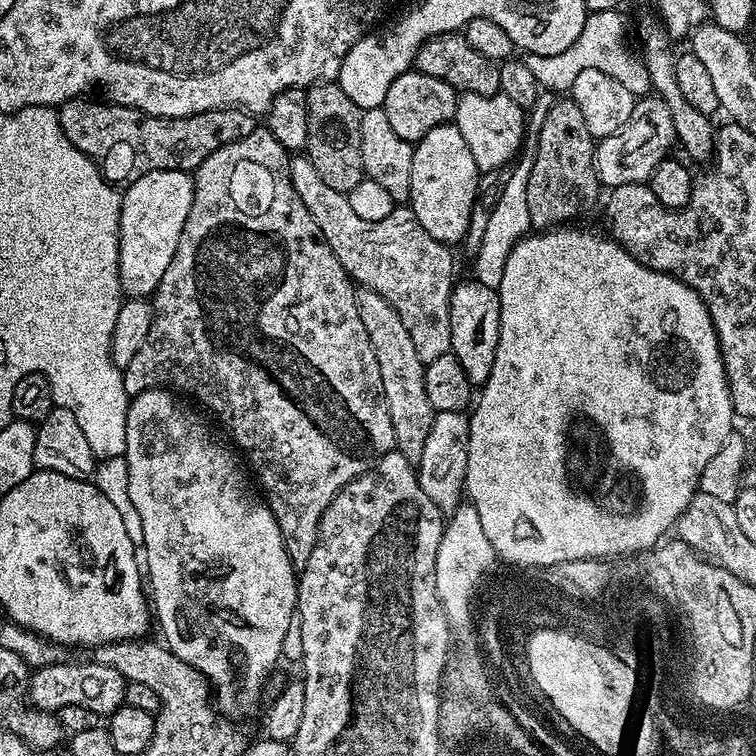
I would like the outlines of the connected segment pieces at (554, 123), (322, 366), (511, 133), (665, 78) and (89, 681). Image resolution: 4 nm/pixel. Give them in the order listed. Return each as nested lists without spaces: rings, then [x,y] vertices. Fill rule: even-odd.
[[[560,98],[544,112],[534,145],[534,164],[526,187],[527,209],[533,229],[547,230],[572,222],[576,215],[602,192],[596,178],[596,144],[586,130],[582,110],[570,98]]]
[[[257,126],[250,134],[246,134],[246,138],[238,138],[238,142],[230,142],[214,150],[214,154],[210,154],[210,158],[206,158],[202,166],[194,169],[194,202],[190,206],[186,226],[182,226],[182,238],[178,238],[178,250],[174,250],[174,258],[170,258],[170,266],[166,274],[162,274],[162,282],[158,282],[151,297],[152,325],[148,340],[142,342],[142,350],[134,354],[130,366],[126,366],[122,371],[129,397],[142,394],[151,388],[171,390],[176,394],[185,392],[201,404],[201,409],[209,408],[222,423],[228,424],[229,430],[232,431],[231,443],[239,449],[250,468],[252,463],[251,471],[254,476],[256,471],[256,476],[260,479],[259,487],[268,502],[268,509],[274,514],[282,530],[288,556],[297,569],[302,569],[306,566],[310,554],[314,554],[322,514],[330,506],[330,502],[346,485],[354,482],[376,461],[393,451],[396,439],[394,422],[390,422],[390,410],[386,406],[382,390],[382,374],[378,374],[378,358],[374,358],[370,334],[366,334],[366,326],[362,326],[362,317],[358,314],[354,281],[342,266],[342,262],[334,258],[334,250],[330,250],[330,246],[320,237],[310,210],[306,210],[302,200],[296,196],[288,173],[289,161],[290,153],[282,146],[282,142],[278,142],[278,138],[274,138],[274,134],[270,134],[267,127]]]
[[[463,93],[456,102],[456,119],[454,123],[458,130],[462,130],[462,138],[466,138],[466,146],[470,146],[470,154],[474,154],[474,162],[480,167],[481,173],[495,172],[503,169],[503,164],[511,165],[517,159],[524,140],[525,109],[518,106],[518,102],[510,102],[510,98],[499,94],[483,96],[482,94]]]
[[[653,11],[642,13],[636,22],[636,32],[642,44],[640,49],[644,65],[647,66],[647,73],[651,78],[651,89],[657,94],[657,97],[663,101],[670,110],[671,121],[674,122],[677,143],[694,160],[707,163],[715,153],[716,144],[716,126],[712,124],[713,119],[702,114],[700,110],[687,102],[682,95],[682,90],[678,87],[678,80],[675,77],[676,52],[672,50],[671,36],[667,29],[661,23],[659,15]]]
[[[91,658],[85,660],[85,664],[65,662],[35,669],[31,673],[26,693],[31,707],[55,714],[62,710],[62,706],[86,706],[86,710],[94,710],[100,718],[107,718],[117,712],[126,700],[124,676],[118,670],[102,666]]]

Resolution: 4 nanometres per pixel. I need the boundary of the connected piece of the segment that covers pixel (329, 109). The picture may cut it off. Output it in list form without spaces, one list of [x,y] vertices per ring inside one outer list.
[[[321,82],[313,84],[307,89],[308,105],[306,106],[306,155],[308,161],[318,170],[318,178],[326,182],[334,190],[348,193],[358,186],[366,177],[362,166],[362,122],[360,121],[361,109],[350,102],[346,90],[342,90],[339,83]]]

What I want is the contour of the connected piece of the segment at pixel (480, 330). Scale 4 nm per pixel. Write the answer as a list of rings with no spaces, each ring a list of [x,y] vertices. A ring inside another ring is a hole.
[[[475,278],[464,280],[453,287],[450,294],[450,342],[452,355],[458,358],[464,377],[473,386],[483,386],[490,378],[494,354],[498,350],[500,329],[500,294],[497,289],[484,286]]]

